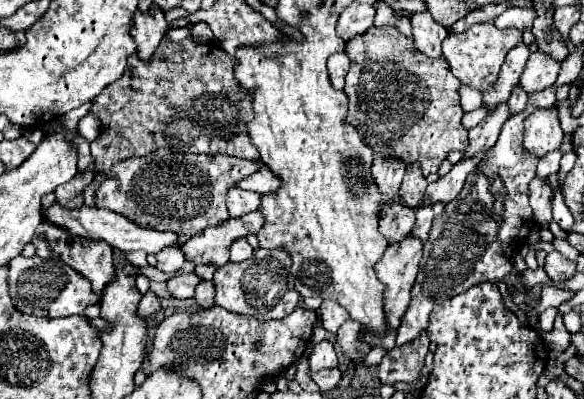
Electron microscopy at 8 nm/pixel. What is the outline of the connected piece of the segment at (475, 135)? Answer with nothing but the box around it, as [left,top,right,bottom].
[466,103,510,157]

